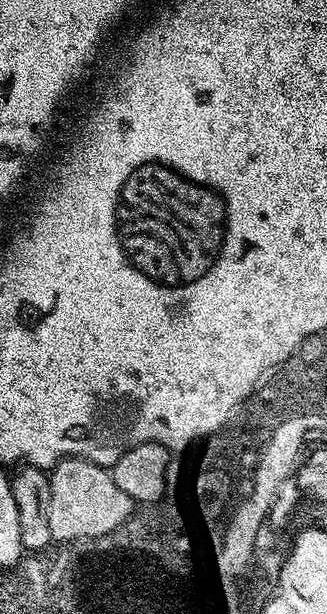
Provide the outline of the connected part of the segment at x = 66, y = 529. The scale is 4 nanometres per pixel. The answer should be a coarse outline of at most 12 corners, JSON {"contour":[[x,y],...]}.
{"contour":[[84,458],[51,467],[52,541],[128,513],[111,473]]}

